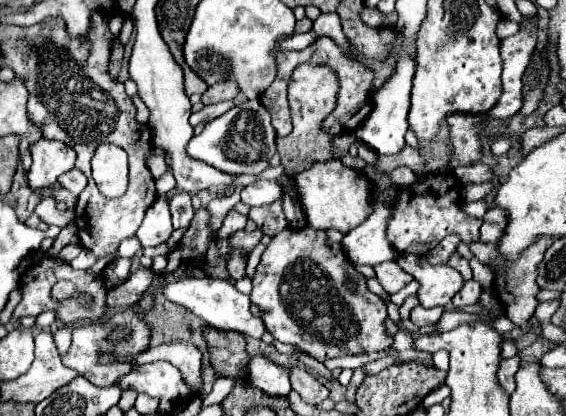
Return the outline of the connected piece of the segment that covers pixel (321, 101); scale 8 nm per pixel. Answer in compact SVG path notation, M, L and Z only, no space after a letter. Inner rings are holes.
M300 64L288 86L288 100L290 100L290 110L292 110L292 124L294 130L286 138L278 138L278 154L282 156L282 164L286 166L286 174L296 176L302 170L308 170L314 162L326 162L330 158L330 136L320 130L320 122L324 116L328 116L334 108L336 102L336 92L338 92L338 82L334 72L328 66L318 66L318 64Z

